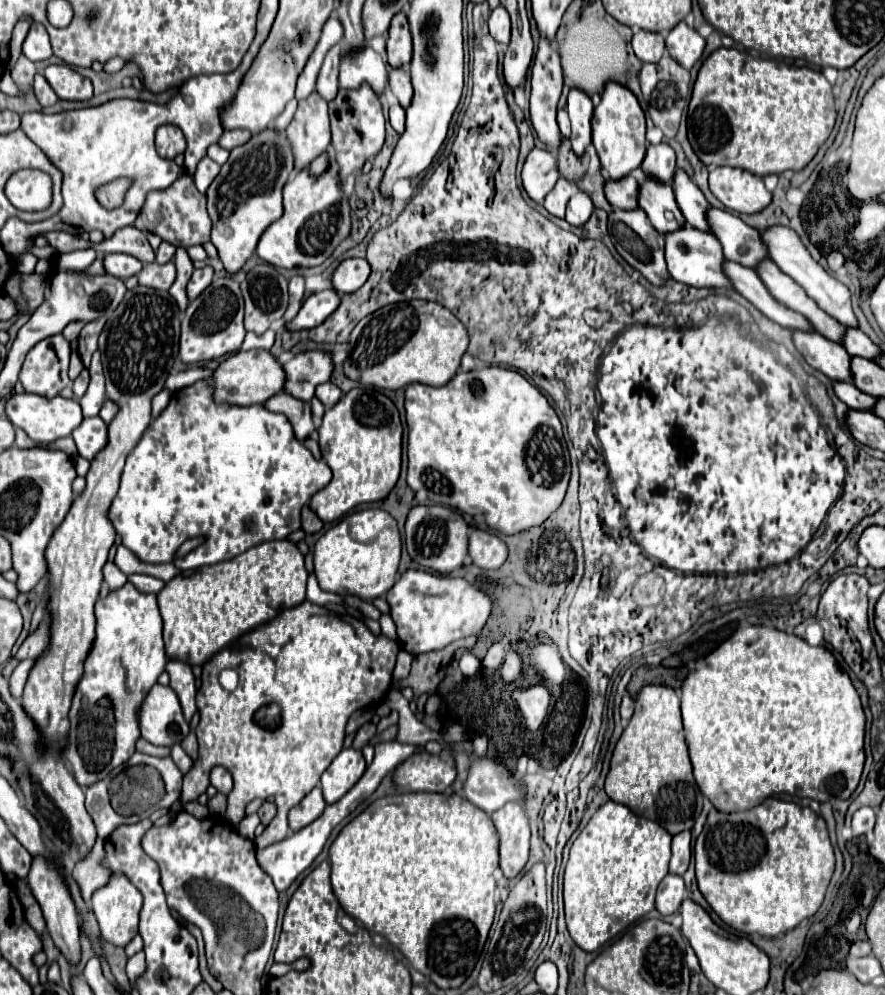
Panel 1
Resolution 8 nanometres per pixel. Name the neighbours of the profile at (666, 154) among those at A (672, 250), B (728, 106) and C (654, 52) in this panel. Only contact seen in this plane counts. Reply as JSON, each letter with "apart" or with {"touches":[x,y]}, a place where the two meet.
{"A":"apart","B":"apart","C":"apart"}

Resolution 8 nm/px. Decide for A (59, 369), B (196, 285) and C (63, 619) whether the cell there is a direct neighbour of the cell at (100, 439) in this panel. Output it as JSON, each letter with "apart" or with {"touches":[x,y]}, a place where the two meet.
{"A":"apart","B":"apart","C":{"touches":[105,445]}}

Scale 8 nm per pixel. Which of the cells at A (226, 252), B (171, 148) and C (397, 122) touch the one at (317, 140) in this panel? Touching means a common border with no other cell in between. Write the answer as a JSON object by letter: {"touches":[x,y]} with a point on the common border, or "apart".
{"A":{"touches":[291,151]},"B":"apart","C":"apart"}

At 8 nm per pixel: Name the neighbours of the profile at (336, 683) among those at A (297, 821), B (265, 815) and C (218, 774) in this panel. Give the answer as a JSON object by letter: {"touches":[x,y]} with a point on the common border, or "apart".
{"A":{"touches":[295,805]},"B":{"touches":[276,809]},"C":{"touches":[228,771]}}

